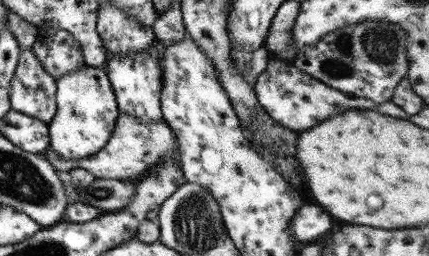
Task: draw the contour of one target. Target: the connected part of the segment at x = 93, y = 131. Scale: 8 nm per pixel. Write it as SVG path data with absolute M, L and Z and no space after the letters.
M82 66L56 79L57 93L56 116L49 123L51 131L50 148L61 158L81 162L85 158L100 153L112 136L117 118L119 118L119 101L109 74L102 67Z

